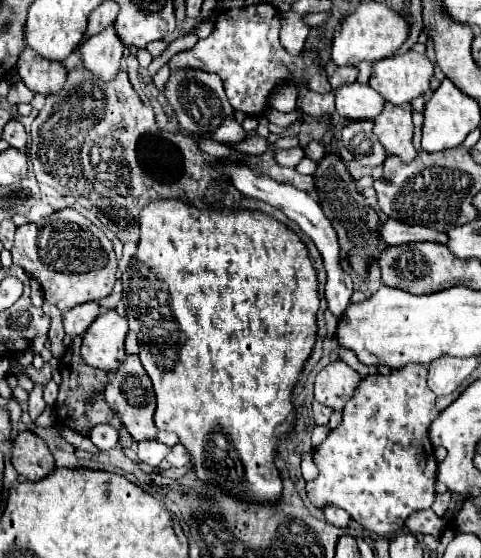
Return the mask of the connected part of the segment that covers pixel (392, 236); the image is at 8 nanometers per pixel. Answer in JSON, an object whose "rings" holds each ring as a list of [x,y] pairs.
{"rings":[[[388,219],[380,225],[380,241],[384,241],[384,245],[402,245],[402,243],[412,243],[412,241],[446,243],[448,237],[446,237],[446,233],[438,233],[428,227],[406,225],[406,223]]]}

